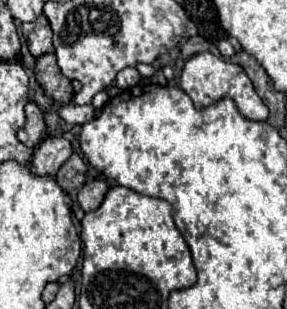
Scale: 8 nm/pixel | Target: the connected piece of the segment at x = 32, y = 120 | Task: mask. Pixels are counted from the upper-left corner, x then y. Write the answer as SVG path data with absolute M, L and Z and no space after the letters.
M29 102L25 106L25 114L27 114L27 124L19 130L19 140L29 146L29 148L37 148L39 142L47 136L47 126L43 120L43 112L37 108L35 102Z

